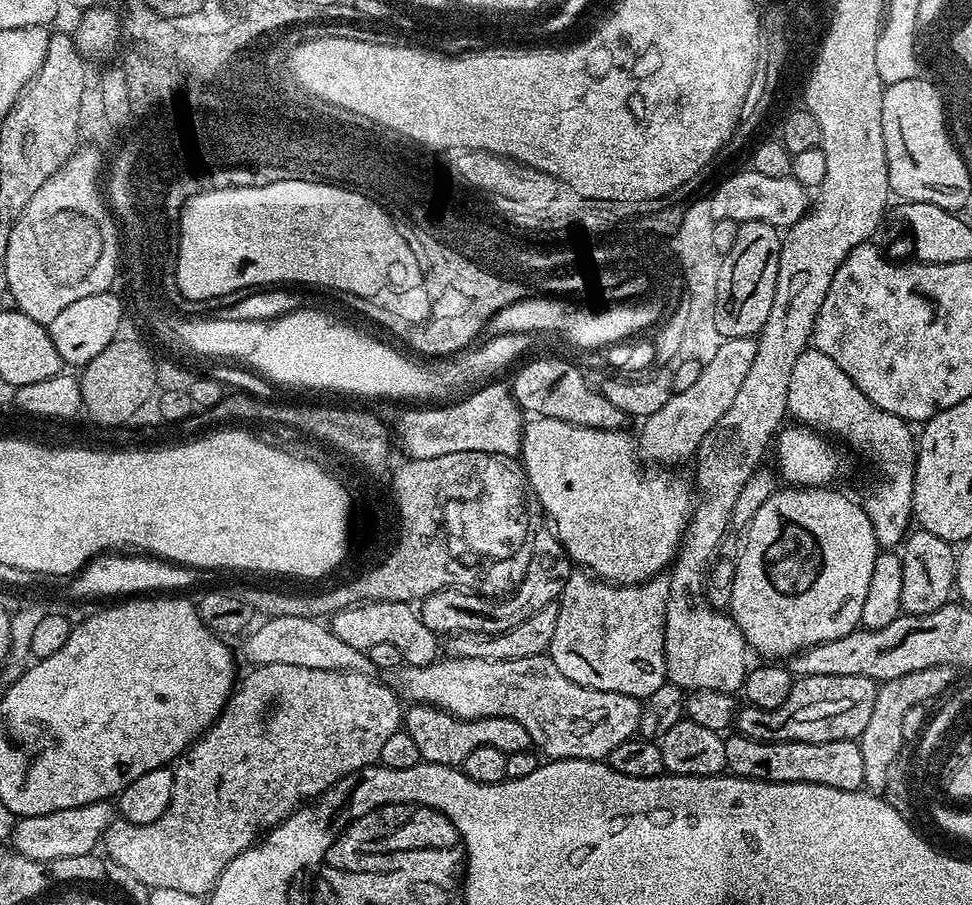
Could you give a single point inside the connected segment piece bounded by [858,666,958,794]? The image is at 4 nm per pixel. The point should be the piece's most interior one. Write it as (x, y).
(880, 743)

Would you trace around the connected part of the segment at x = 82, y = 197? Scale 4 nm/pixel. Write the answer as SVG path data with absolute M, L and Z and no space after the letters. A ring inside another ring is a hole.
M85 143L69 160L42 186L38 187L30 202L20 212L20 217L14 223L10 231L9 245L2 257L4 263L4 280L8 283L8 292L12 295L15 311L26 314L26 318L34 318L34 322L42 325L54 318L58 318L61 310L76 302L76 296L58 296L62 294L62 284L66 286L78 286L82 282L88 282L92 272L96 270L96 264L102 262L102 266L108 266L112 262L108 260L108 246L112 240L110 236L122 236L117 219L110 209L105 193L102 191L102 173L106 168L106 156L95 143Z

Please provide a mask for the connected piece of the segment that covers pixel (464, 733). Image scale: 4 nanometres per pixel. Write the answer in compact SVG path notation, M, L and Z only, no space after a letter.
M412 704L403 713L403 731L414 738L418 746L418 754L425 764L463 765L466 754L470 754L478 746L498 746L503 752L523 752L533 747L530 734L526 734L526 726L514 722L514 718L478 718L477 720L459 720L433 704Z

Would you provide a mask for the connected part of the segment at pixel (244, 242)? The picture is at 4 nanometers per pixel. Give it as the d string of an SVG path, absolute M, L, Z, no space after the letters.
M290 180L274 182L273 185L253 186L252 188L211 189L199 192L184 205L180 215L180 241L177 252L176 288L188 302L218 298L230 294L230 290L242 290L253 286L294 286L292 284L317 284L320 288L333 288L336 292L345 292L348 298L360 296L363 292L376 292L388 280L396 284L412 284L416 280L416 264L412 264L412 252L404 248L404 240L392 232L392 224L380 216L379 203L367 200L360 192L351 192L350 187L339 183L319 180Z

